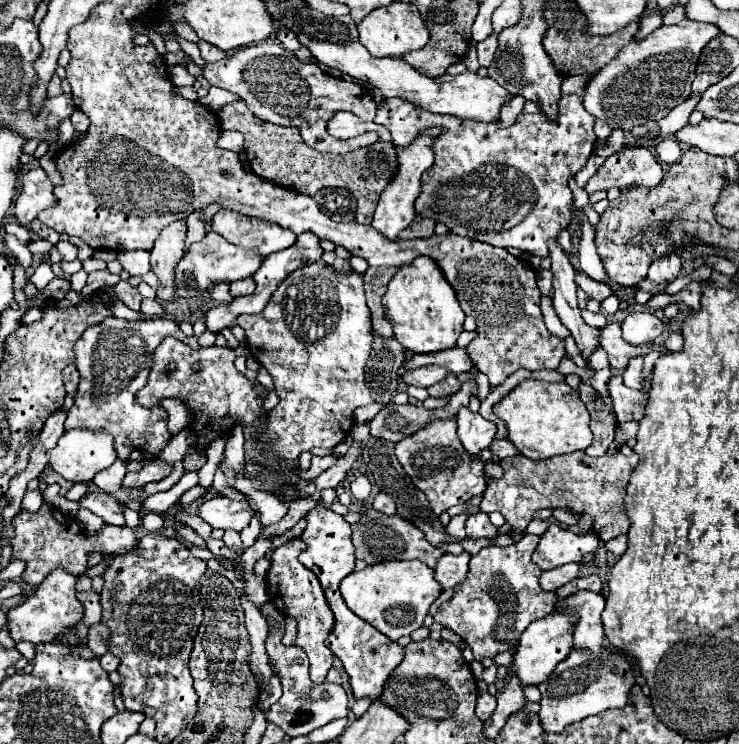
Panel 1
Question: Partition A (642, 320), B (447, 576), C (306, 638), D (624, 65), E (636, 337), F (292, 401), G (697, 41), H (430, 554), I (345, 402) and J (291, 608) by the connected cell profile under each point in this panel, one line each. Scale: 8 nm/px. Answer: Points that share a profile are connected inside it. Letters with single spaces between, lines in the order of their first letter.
A E
B
C J
D G
F I
H

